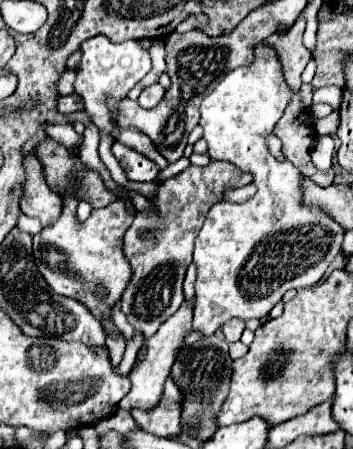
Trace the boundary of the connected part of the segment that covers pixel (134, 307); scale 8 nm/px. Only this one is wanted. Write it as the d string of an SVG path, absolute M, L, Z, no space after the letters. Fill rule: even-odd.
M211 161L207 167L191 165L177 177L161 181L155 195L151 197L151 201L159 207L161 217L165 217L165 221L157 221L157 217L153 217L151 213L135 215L135 221L127 229L125 241L123 241L125 257L133 269L133 275L127 289L123 291L119 305L121 305L121 311L127 315L127 321L131 323L131 327L139 333L135 333L131 341L127 341L125 357L114 369L117 374L122 376L130 374L135 355L143 343L143 335L147 337L155 333L155 329L159 329L159 325L163 325L163 321L167 321L167 317L171 317L175 309L179 309L179 305L185 301L181 285L185 279L185 271L191 263L195 237L199 235L199 229L203 227L205 215L209 213L211 205L223 199L223 191L227 187L241 187L247 183L251 183L251 175L243 173L231 163ZM141 229L155 229L155 239L151 241L141 239L139 237Z

